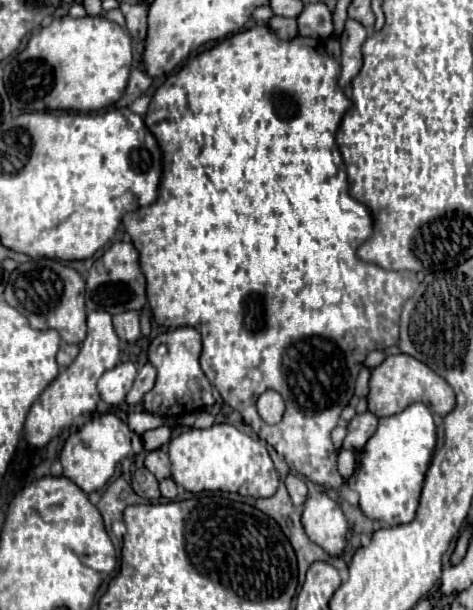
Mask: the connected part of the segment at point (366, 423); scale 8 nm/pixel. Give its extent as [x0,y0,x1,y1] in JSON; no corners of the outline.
[342,412,378,450]

